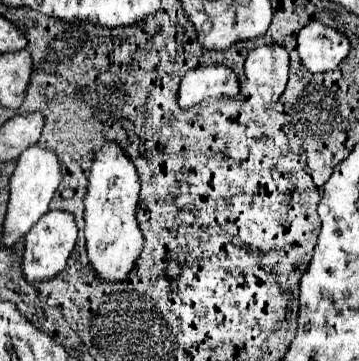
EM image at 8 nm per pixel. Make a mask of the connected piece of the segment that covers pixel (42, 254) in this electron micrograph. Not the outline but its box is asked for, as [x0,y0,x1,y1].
[22,210,78,284]

